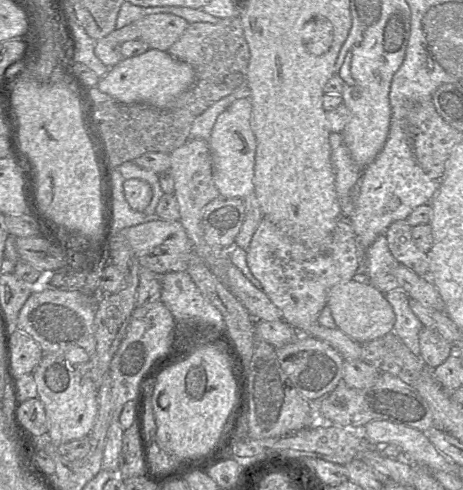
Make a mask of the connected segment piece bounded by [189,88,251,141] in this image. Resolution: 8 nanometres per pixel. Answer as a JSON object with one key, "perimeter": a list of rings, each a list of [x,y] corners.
{"perimeter":[[[243,88],[235,93],[227,95],[210,105],[193,122],[189,138],[208,141],[218,116],[229,107],[234,101],[242,98],[250,99],[251,91],[249,88]]]}

